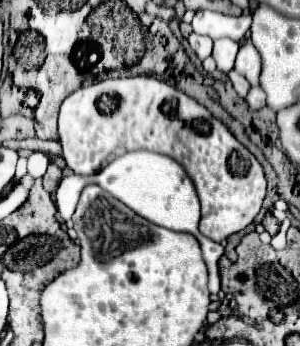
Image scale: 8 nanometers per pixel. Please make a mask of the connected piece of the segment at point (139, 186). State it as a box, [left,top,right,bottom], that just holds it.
[56,150,224,294]

